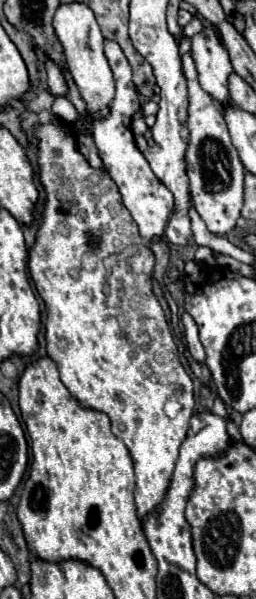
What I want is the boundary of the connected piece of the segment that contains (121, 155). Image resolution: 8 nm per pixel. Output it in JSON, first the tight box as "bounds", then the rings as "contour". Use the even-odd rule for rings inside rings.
{"bounds":[94,41,174,241],"contour":[[[106,41],[104,43],[104,53],[108,57],[108,63],[110,63],[114,79],[116,79],[116,97],[110,105],[110,117],[94,121],[94,143],[98,147],[100,159],[104,161],[104,169],[110,173],[110,177],[118,185],[122,203],[126,205],[126,209],[134,217],[134,221],[140,229],[140,235],[150,241],[154,235],[158,235],[158,237],[164,235],[168,215],[172,213],[172,207],[174,207],[172,193],[156,179],[156,175],[152,173],[146,157],[138,151],[138,147],[134,143],[132,115],[140,109],[140,101],[138,101],[138,91],[132,83],[130,63],[124,57],[124,53],[122,53],[122,49],[116,41]]]}

